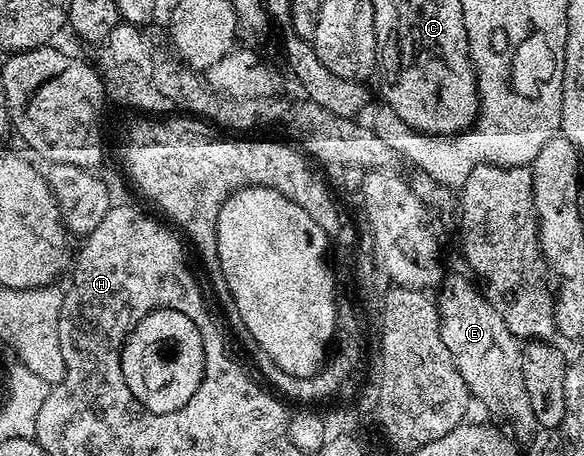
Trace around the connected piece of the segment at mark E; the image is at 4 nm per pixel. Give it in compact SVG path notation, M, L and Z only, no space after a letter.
M449 276L441 281L436 292L440 338L444 338L444 346L448 346L448 354L452 354L452 362L456 362L456 370L460 370L460 378L464 378L471 397L488 411L503 416L520 435L526 436L535 431L536 425L524 386L519 337L504 326L504 318L496 314L477 287L474 289L462 276Z

